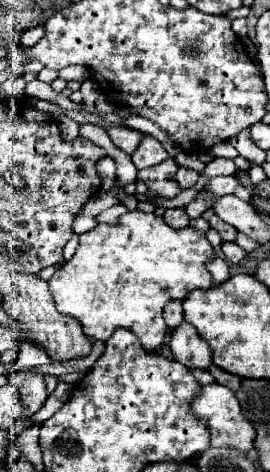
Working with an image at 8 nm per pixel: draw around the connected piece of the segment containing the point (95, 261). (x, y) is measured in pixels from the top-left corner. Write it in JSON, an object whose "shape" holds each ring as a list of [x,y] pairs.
{"shape":[[[127,212],[119,218],[117,226],[97,224],[93,230],[81,234],[79,240],[81,242],[73,258],[49,278],[49,288],[57,310],[77,318],[83,326],[83,332],[95,340],[107,342],[117,328],[127,328],[141,340],[145,350],[157,350],[167,332],[167,324],[161,316],[167,300],[183,300],[191,290],[209,288],[213,284],[211,274],[203,266],[213,256],[213,248],[207,238],[195,232],[191,226],[177,232],[155,214]]]}

